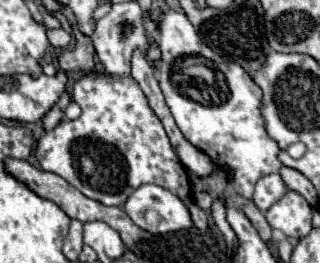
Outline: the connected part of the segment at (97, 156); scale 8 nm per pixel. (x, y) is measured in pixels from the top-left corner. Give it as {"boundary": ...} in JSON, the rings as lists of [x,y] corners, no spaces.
{"boundary":[[[97,73],[83,75],[75,83],[73,101],[77,101],[77,105],[81,107],[81,111],[83,111],[81,117],[75,121],[63,119],[55,129],[47,131],[37,141],[35,157],[43,171],[63,177],[65,181],[69,181],[69,185],[73,185],[85,197],[99,201],[103,205],[109,205],[109,207],[111,205],[121,207],[127,201],[127,197],[141,183],[155,183],[163,189],[177,193],[183,201],[189,201],[193,225],[197,225],[197,229],[207,229],[207,213],[193,203],[193,193],[191,193],[191,183],[189,183],[187,171],[183,169],[181,161],[177,161],[177,155],[173,153],[173,147],[169,145],[169,139],[167,139],[167,133],[165,133],[161,121],[157,121],[157,115],[149,109],[145,95],[141,93],[139,85],[131,77],[115,79],[115,77],[97,75]]]}

